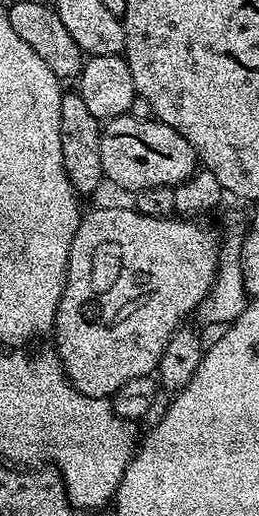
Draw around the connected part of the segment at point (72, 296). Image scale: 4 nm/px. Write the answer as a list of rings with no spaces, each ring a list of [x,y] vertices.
[[[98,207],[95,211],[87,210],[82,216],[82,223],[76,229],[76,237],[72,237],[72,249],[68,253],[68,269],[66,270],[66,284],[64,293],[60,297],[60,305],[56,309],[56,321],[54,322],[54,342],[58,348],[58,356],[62,358],[62,367],[66,370],[66,376],[70,378],[70,384],[78,392],[88,397],[105,399],[113,397],[132,377],[144,377],[154,375],[158,369],[158,362],[172,337],[172,333],[183,326],[185,315],[193,316],[197,312],[200,301],[212,289],[214,278],[218,272],[218,248],[219,236],[214,235],[210,227],[201,227],[201,222],[190,217],[159,217],[157,215],[145,215],[139,211],[126,207]]]

